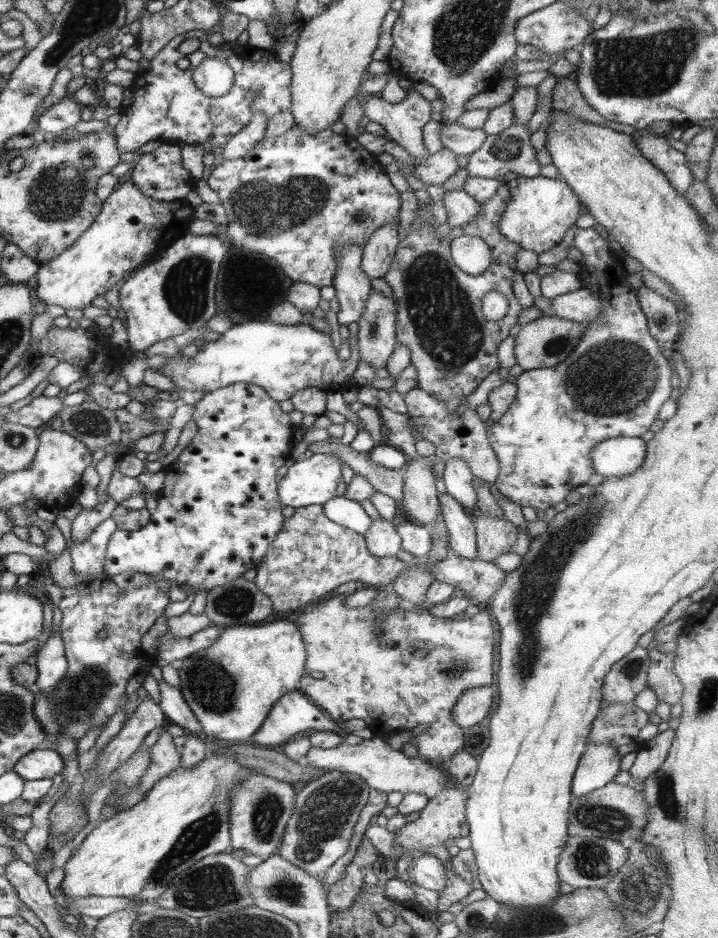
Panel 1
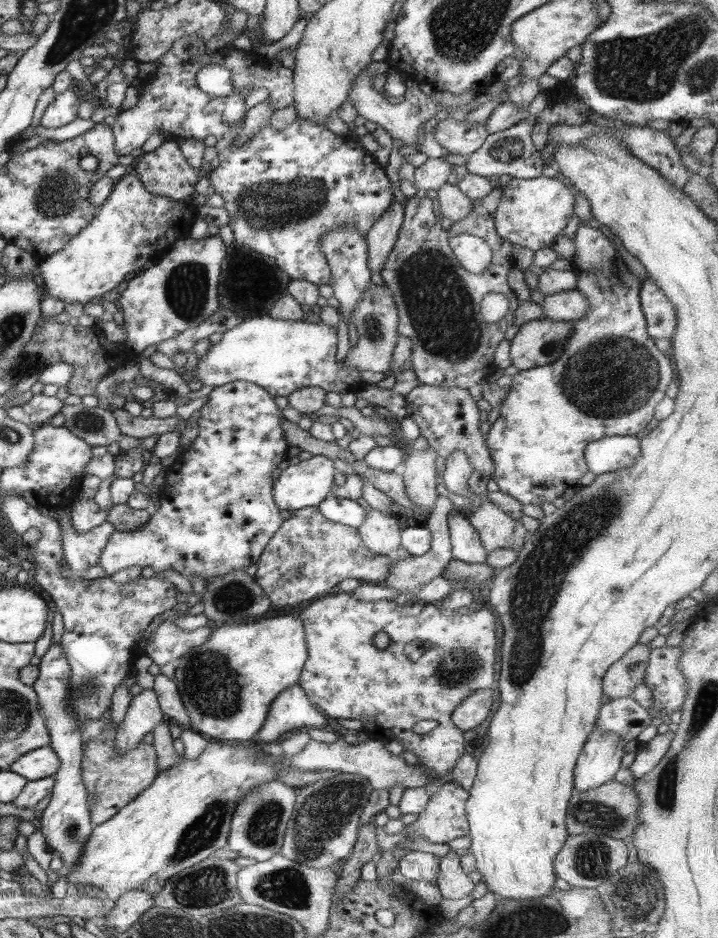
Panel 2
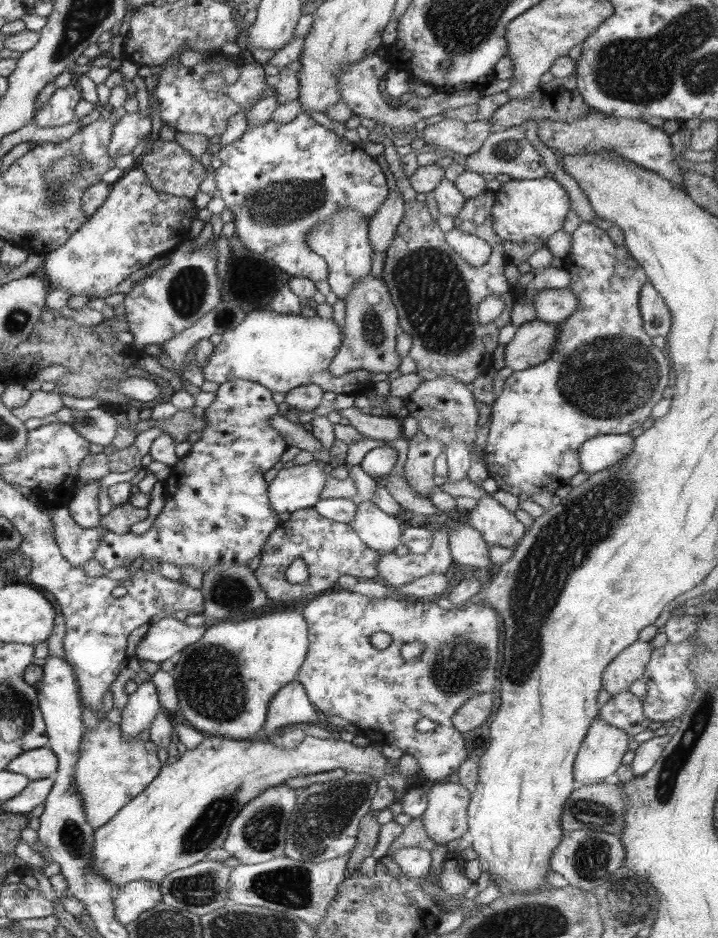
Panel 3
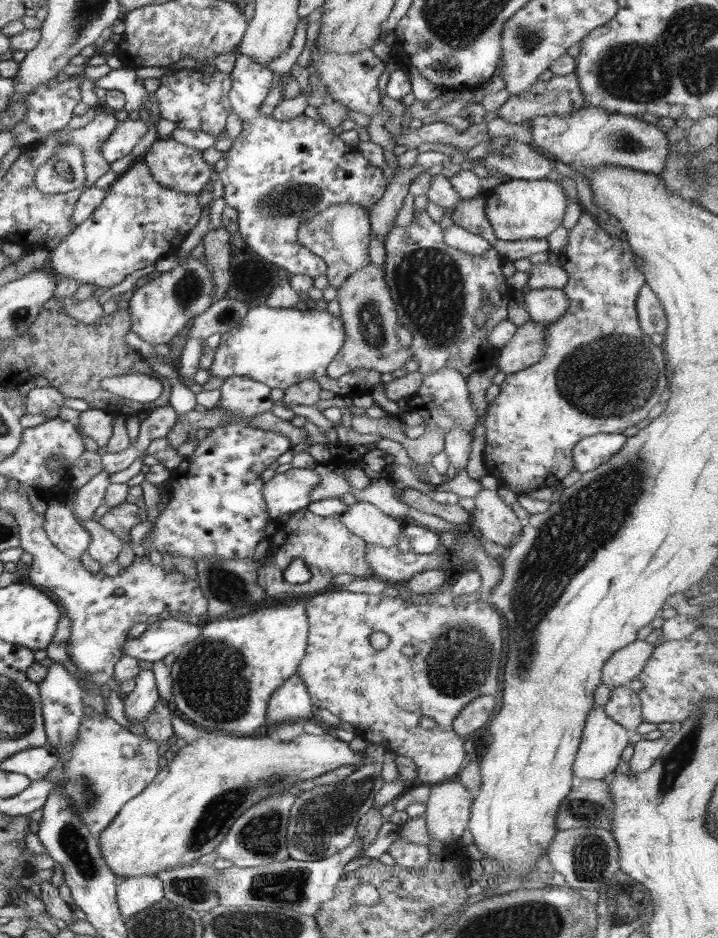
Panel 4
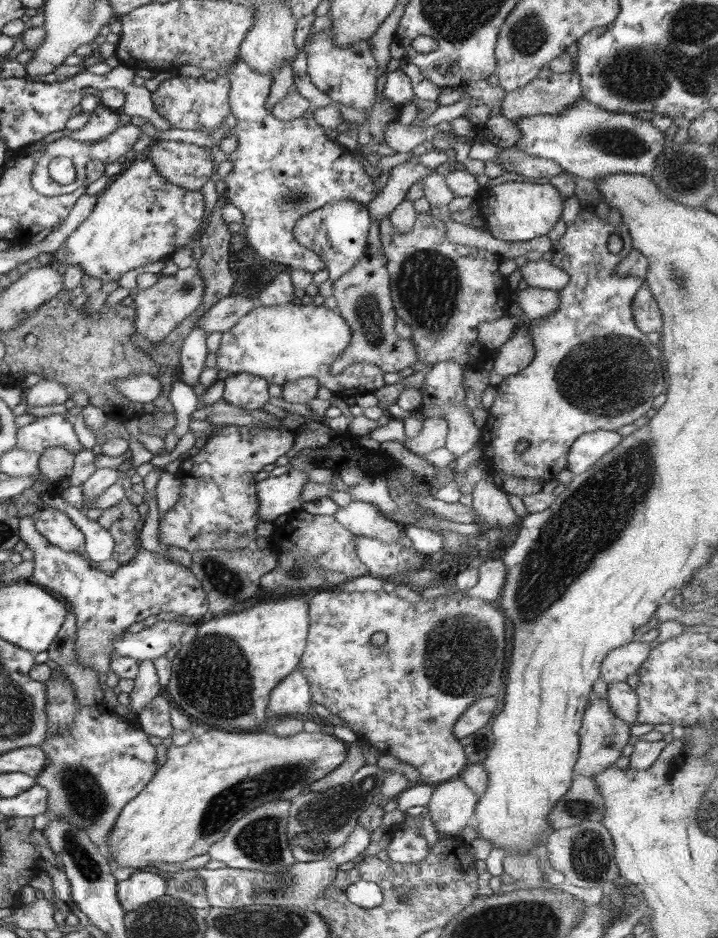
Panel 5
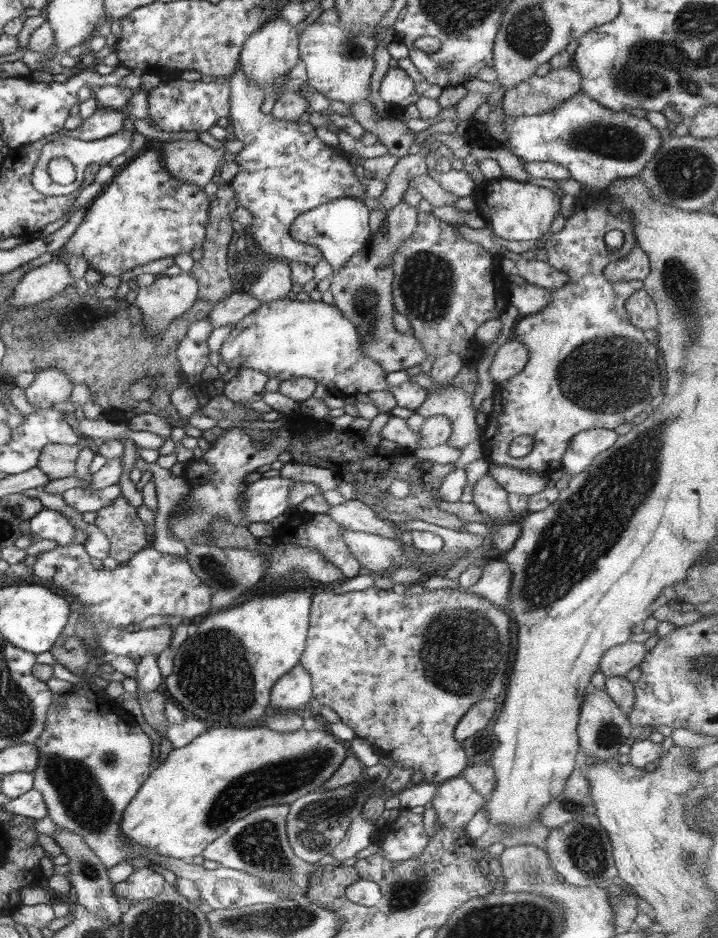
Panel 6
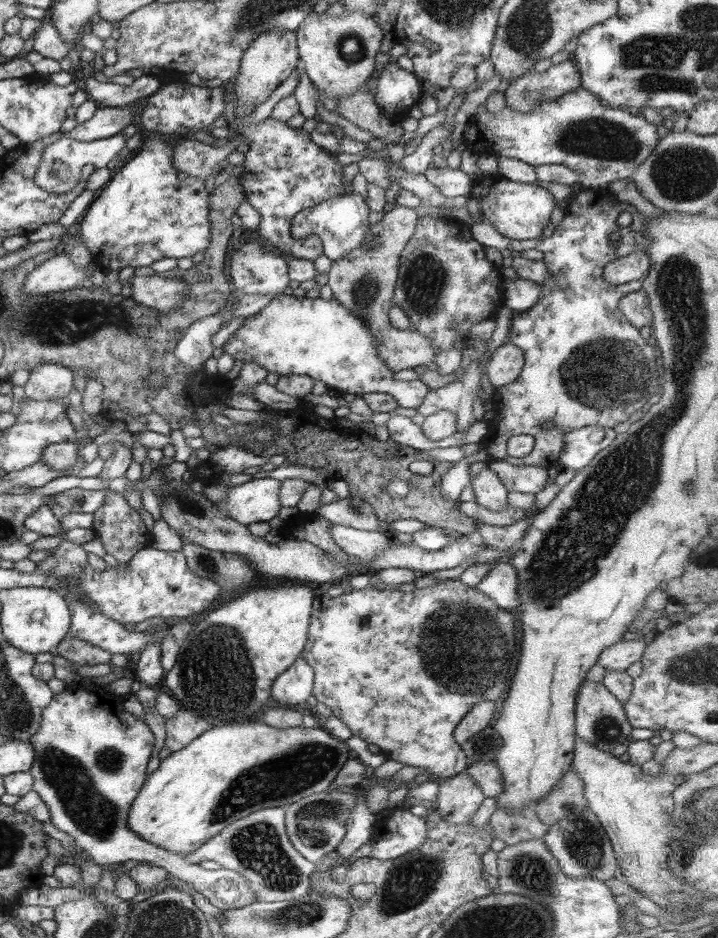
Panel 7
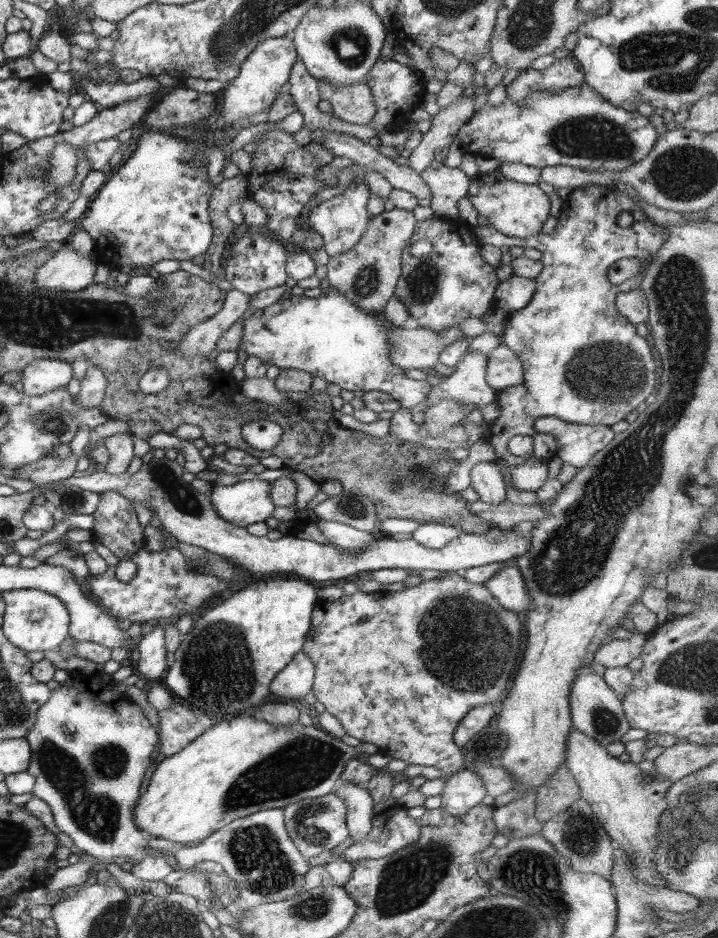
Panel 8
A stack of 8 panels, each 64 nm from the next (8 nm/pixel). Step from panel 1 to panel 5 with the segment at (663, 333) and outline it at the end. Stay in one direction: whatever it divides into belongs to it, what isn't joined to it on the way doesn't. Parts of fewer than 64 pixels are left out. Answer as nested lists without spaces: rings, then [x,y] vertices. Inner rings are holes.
[[[644,283],[632,299],[632,305],[630,305],[636,326],[646,334],[649,332],[660,333],[664,327],[661,310],[652,295],[649,286]]]

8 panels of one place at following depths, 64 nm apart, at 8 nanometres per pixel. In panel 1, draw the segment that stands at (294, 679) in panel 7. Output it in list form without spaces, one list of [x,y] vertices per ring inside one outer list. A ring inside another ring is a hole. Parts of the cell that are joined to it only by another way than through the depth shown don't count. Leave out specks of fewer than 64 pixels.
[[[299,689],[287,692],[281,696],[272,710],[268,713],[267,719],[264,720],[262,726],[254,734],[254,744],[261,746],[275,746],[290,742],[293,738],[300,735],[309,734],[311,732],[334,732],[344,735],[344,731],[340,729],[336,720],[327,712],[324,712],[319,706],[316,706],[310,699]]]

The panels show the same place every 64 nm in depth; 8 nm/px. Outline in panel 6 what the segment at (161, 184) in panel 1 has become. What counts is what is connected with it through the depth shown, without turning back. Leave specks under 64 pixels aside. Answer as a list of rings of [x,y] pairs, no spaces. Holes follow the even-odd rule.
[[[199,140],[166,142],[160,148],[166,171],[180,182],[204,187],[216,181],[226,148],[210,148]]]

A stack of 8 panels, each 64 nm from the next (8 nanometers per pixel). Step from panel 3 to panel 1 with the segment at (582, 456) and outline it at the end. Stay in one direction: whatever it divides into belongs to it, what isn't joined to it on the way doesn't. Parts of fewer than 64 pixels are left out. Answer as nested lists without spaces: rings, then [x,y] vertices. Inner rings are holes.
[[[614,437],[596,444],[591,461],[596,473],[620,478],[640,468],[646,453],[646,442],[641,437]]]

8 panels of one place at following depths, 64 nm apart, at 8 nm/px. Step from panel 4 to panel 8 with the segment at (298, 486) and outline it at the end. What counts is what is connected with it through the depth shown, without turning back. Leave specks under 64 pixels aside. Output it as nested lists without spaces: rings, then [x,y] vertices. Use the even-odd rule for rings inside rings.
[[[257,478],[238,481],[234,485],[216,486],[213,484],[209,500],[220,518],[246,528],[256,522],[265,522],[274,514],[270,491],[273,482]]]

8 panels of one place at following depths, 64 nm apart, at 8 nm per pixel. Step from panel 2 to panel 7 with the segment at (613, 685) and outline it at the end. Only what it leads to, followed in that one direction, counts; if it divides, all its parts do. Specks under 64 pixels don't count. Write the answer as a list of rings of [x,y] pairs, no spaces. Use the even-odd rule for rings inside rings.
[[[638,636],[638,640],[618,642],[600,653],[598,666],[604,670],[626,670],[634,662],[641,660],[649,638]]]

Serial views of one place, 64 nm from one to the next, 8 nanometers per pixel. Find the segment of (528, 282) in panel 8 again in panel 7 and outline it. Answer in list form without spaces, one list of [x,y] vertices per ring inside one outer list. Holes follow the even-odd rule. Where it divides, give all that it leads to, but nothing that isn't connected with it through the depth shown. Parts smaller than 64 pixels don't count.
[[[504,280],[500,290],[503,306],[511,308],[514,312],[530,310],[540,303],[542,287],[535,282],[524,280]]]

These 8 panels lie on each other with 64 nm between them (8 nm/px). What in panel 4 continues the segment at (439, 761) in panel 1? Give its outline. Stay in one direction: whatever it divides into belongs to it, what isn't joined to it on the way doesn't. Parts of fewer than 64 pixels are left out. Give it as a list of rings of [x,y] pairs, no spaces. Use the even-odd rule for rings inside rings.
[[[329,590],[313,594],[310,598],[307,598],[305,609],[306,618],[309,622],[308,647],[303,662],[298,667],[297,675],[304,681],[313,706],[317,709],[326,708],[328,712],[332,712],[332,714],[335,714],[338,718],[344,720],[344,722],[352,724],[356,730],[356,734],[370,742],[371,749],[377,752],[388,750],[395,752],[397,755],[411,758],[416,763],[417,777],[420,782],[433,786],[436,783],[444,783],[445,781],[455,779],[460,773],[460,770],[464,768],[463,765],[466,764],[468,759],[466,751],[464,751],[464,738],[454,730],[454,719],[471,700],[484,695],[500,696],[500,692],[498,692],[498,688],[500,688],[498,686],[500,684],[498,682],[498,674],[500,674],[500,668],[502,668],[502,616],[499,611],[488,602],[484,602],[476,596],[465,600],[456,600],[451,605],[442,606],[427,603],[413,604],[401,596],[387,597],[384,593],[370,595],[367,593],[354,593],[350,591],[332,592]],[[372,632],[386,632],[390,636],[390,646],[386,650],[374,650],[370,646],[370,638],[368,638]],[[404,646],[414,646],[418,650],[416,656],[414,658],[404,656],[402,654]],[[422,716],[433,718],[438,725],[432,729],[418,727],[418,720]]]

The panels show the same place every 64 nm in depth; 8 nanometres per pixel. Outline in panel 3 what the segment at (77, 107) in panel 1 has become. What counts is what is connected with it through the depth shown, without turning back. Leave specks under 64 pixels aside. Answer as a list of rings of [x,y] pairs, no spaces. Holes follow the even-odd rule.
[[[73,79],[66,88],[57,88],[50,96],[50,100],[42,107],[38,109],[35,107],[35,117],[32,123],[43,127],[64,126],[76,120],[74,108],[81,100],[83,98],[77,80]]]

